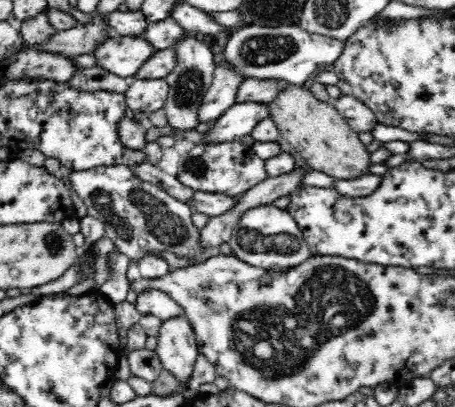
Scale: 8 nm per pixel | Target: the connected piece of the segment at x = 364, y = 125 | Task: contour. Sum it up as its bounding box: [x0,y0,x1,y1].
[331,94,377,132]

